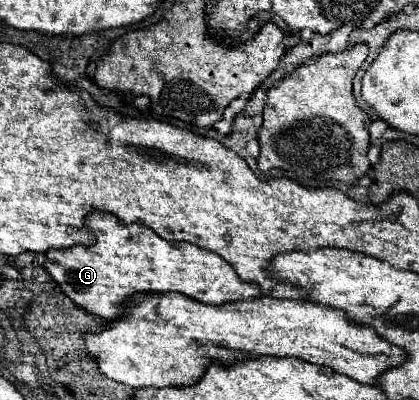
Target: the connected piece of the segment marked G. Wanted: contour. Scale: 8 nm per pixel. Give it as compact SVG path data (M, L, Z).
M98 209L90 211L84 223L94 237L92 245L48 251L44 265L66 297L102 319L118 317L124 297L144 291L178 291L208 305L224 305L260 295L256 283L242 281L220 255L206 249L190 243L164 241L140 223L124 225L116 215Z

